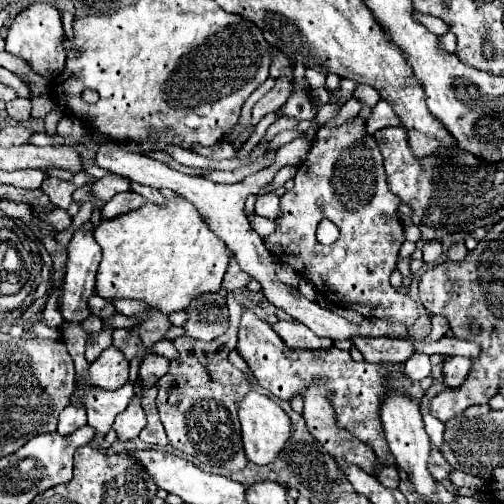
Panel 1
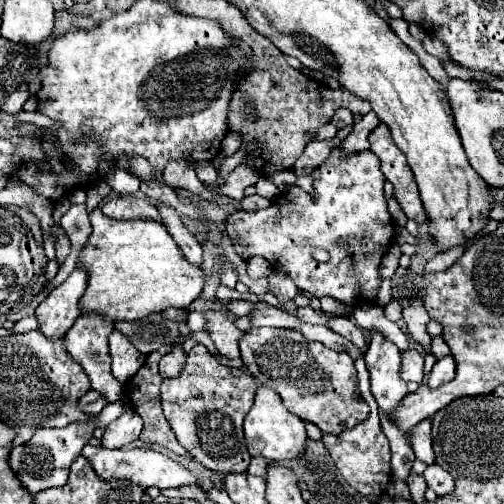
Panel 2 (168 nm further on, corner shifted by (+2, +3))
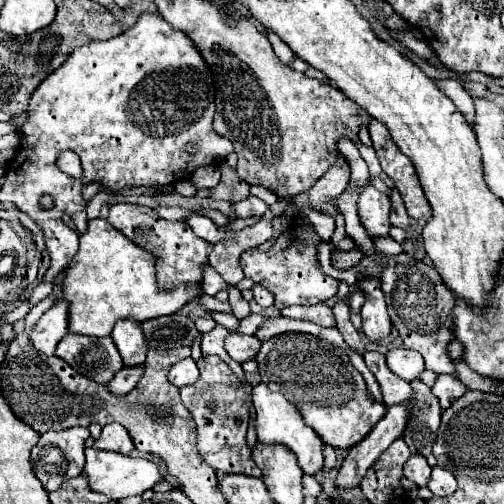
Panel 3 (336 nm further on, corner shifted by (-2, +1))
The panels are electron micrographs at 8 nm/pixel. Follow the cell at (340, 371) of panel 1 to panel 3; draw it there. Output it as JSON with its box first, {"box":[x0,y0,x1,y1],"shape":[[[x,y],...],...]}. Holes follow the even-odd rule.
{"box":[254,332,386,448],"shape":[[[302,332],[276,334],[262,342],[254,360],[258,362],[262,382],[272,392],[284,394],[284,398],[298,408],[304,422],[334,448],[350,448],[360,442],[386,412],[384,404],[372,402],[360,372],[336,350],[326,350],[326,342],[316,336]],[[334,368],[336,374],[332,372]],[[340,380],[344,382],[340,384]]]}

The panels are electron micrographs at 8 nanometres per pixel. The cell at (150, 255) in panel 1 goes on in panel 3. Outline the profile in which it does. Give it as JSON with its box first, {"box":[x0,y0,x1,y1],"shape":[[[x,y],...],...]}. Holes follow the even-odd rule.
{"box":[58,218,202,336],"shape":[[[94,218],[88,222],[88,232],[80,234],[80,250],[72,258],[66,270],[64,288],[58,298],[70,302],[70,332],[86,334],[86,336],[108,336],[118,320],[134,318],[138,322],[168,316],[178,312],[182,306],[192,302],[202,292],[200,284],[180,284],[172,290],[162,290],[156,282],[156,256],[142,246],[136,246],[130,238],[126,238],[120,230],[108,224],[102,218]]]}

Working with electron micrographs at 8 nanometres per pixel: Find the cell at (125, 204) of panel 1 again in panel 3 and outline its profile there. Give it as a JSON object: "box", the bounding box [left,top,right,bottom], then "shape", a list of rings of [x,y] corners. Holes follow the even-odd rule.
{"box":[108,204,210,288],"shape":[[[114,204],[110,206],[108,222],[124,232],[132,242],[144,246],[146,250],[158,254],[158,282],[160,288],[172,288],[186,282],[200,282],[202,280],[202,266],[208,264],[210,242],[198,238],[186,222],[170,222],[156,214],[156,210],[138,206],[138,204]]]}

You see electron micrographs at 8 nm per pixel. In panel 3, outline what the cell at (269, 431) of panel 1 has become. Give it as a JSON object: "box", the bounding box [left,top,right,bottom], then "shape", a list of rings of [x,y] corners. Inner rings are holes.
{"box":[252,382,324,476],"shape":[[[264,382],[254,386],[254,396],[252,396],[254,408],[256,408],[256,436],[260,444],[284,444],[288,450],[292,450],[298,458],[300,468],[304,474],[314,476],[316,470],[322,470],[324,456],[322,456],[322,440],[320,436],[304,424],[300,418],[300,412],[278,392],[270,392]]]}

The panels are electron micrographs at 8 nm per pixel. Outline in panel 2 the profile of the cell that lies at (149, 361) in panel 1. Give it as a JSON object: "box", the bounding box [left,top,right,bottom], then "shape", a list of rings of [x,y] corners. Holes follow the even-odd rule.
{"box":[160,344,186,378],"shape":[[[176,344],[174,352],[166,354],[160,360],[160,376],[162,378],[176,378],[176,376],[180,376],[184,364],[186,364],[186,352],[180,344]]]}

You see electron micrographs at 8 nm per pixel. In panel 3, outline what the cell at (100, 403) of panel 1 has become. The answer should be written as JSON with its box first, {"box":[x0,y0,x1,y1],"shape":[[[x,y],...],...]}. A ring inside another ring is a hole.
{"box":[84,448,164,500],"shape":[[[96,448],[86,450],[86,468],[84,472],[90,478],[90,488],[112,498],[112,500],[122,500],[128,496],[144,494],[146,490],[154,488],[158,482],[164,480],[158,464],[154,464],[148,458],[130,458],[118,452],[102,452]]]}

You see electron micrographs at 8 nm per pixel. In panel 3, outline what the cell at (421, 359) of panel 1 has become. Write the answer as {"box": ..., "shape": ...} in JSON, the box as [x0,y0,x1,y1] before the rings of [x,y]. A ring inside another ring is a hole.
{"box":[386,348,424,382],"shape":[[[408,348],[390,350],[386,354],[386,364],[396,376],[400,376],[400,378],[404,378],[408,382],[420,378],[422,372],[424,372],[422,356],[416,350],[408,350]]]}

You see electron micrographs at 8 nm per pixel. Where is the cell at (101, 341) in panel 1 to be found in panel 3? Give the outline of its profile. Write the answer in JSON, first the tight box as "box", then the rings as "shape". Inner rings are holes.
{"box":[56,332,122,384],"shape":[[[70,332],[60,340],[56,356],[66,360],[82,376],[98,384],[110,382],[122,368],[122,358],[110,336],[96,338]]]}

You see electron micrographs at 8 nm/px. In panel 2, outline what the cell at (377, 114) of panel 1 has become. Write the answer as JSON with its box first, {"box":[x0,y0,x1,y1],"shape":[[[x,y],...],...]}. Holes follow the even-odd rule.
{"box":[340,112,380,152],"shape":[[[368,112],[360,122],[354,124],[352,132],[344,138],[344,142],[340,144],[340,148],[344,148],[346,152],[364,152],[368,150],[368,134],[372,132],[372,128],[376,128],[380,124],[378,116],[374,112]]]}

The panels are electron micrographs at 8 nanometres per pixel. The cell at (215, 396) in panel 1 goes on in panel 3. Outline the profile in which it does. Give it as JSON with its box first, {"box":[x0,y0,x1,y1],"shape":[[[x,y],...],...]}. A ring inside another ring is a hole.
{"box":[180,356,260,476],"shape":[[[202,356],[198,360],[198,368],[198,382],[180,388],[182,402],[196,424],[196,450],[214,470],[222,470],[224,474],[260,476],[260,468],[252,460],[252,450],[246,444],[252,408],[252,384],[242,384],[230,366],[218,356]]]}

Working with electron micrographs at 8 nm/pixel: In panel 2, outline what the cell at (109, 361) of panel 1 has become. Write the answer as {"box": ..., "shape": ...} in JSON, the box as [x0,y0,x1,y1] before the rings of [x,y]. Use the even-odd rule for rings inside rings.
{"box":[108,330,144,384],"shape":[[[112,330],[108,342],[110,342],[110,356],[114,358],[112,360],[112,374],[118,382],[124,384],[140,370],[140,366],[142,366],[140,358],[144,358],[144,354],[140,354],[136,350],[136,346],[132,346],[130,340],[122,332]]]}

